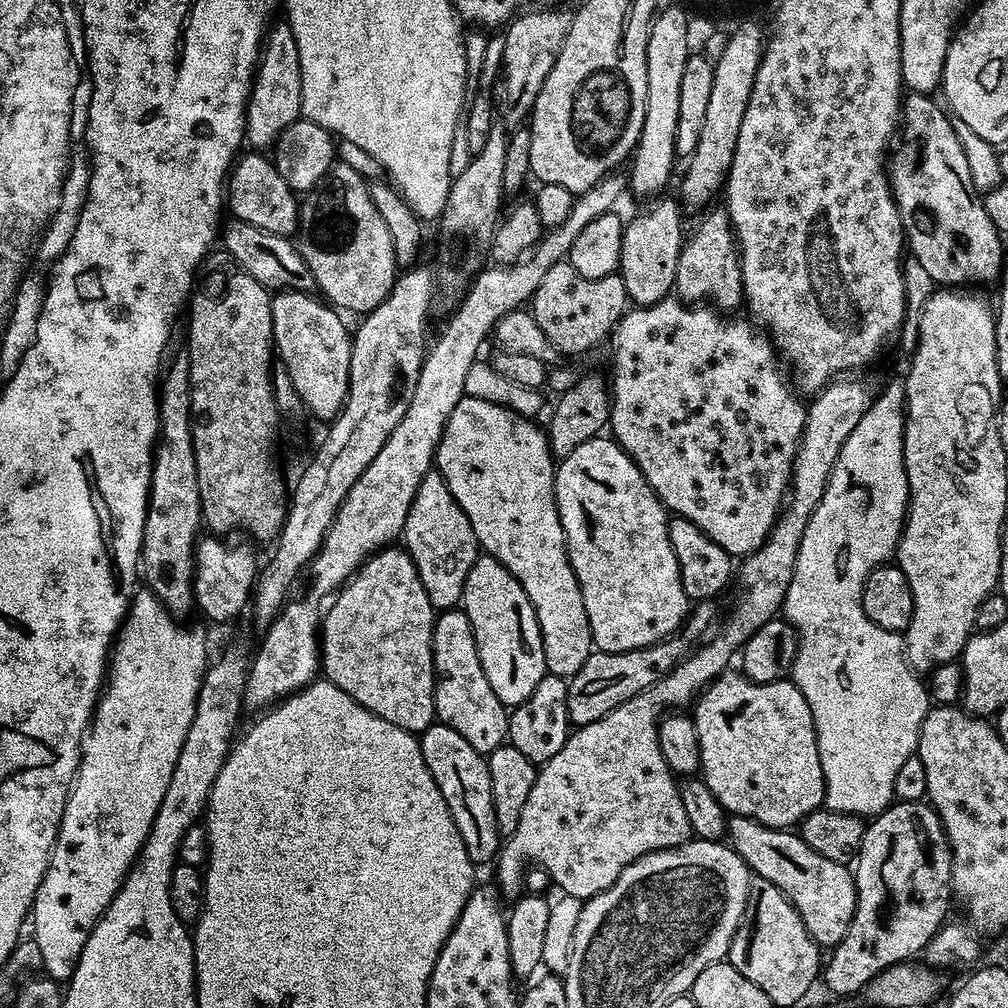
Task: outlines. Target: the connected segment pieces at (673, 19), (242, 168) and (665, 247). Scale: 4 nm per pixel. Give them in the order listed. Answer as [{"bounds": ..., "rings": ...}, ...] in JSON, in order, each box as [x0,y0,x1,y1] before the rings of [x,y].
[{"bounds":[629,6,691,196],"rings":[[[676,6],[664,7],[653,17],[646,50],[646,115],[642,134],[630,160],[629,189],[632,194],[648,196],[659,192],[670,180],[674,162],[677,161],[676,136],[679,115],[679,91],[682,75],[691,52],[687,45],[687,11]]]},{"bounds":[226,150,300,237],"rings":[[[256,150],[245,151],[233,163],[226,181],[226,208],[235,219],[258,226],[258,230],[287,237],[295,233],[296,219],[300,216],[297,193],[292,191],[286,178],[278,174],[271,159]]]},{"bounds":[618,199,686,306],"rings":[[[653,199],[645,212],[638,213],[632,221],[629,219],[622,234],[618,275],[626,286],[629,301],[636,306],[667,300],[674,289],[674,270],[678,270],[678,254],[686,232],[680,229],[681,205],[675,199],[662,199]]]}]

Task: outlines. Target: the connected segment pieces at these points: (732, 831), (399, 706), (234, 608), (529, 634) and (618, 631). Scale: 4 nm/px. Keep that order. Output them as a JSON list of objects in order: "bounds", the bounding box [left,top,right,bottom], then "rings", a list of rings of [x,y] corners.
[{"bounds":[726,816,856,946],"rings":[[[745,816],[727,817],[726,840],[755,875],[774,882],[786,894],[815,944],[835,946],[844,937],[856,909],[856,878],[849,865],[822,858],[795,831],[767,828]]]},{"bounds":[318,546,437,734],"rings":[[[400,546],[380,549],[335,593],[323,613],[318,629],[322,676],[378,718],[413,734],[426,731],[436,720],[432,626],[437,615],[411,554]]]},{"bounds":[192,534,258,624],"rings":[[[212,534],[197,539],[194,549],[196,565],[192,571],[192,598],[198,612],[200,608],[201,614],[204,615],[206,619],[213,620],[216,624],[228,624],[243,608],[245,611],[245,609],[249,607],[252,593],[256,586],[258,563],[256,564],[256,556],[250,549],[231,548],[230,545],[223,544],[220,540],[223,539],[217,538]]]},{"bounds":[462,554,546,706],"rings":[[[480,554],[470,567],[464,582],[462,611],[467,614],[478,646],[478,658],[490,682],[490,690],[498,694],[505,706],[526,702],[546,673],[542,634],[530,598],[522,586],[496,559]]]},{"bounds":[556,434,690,652],"rings":[[[601,434],[590,438],[586,442],[582,442],[582,446],[578,446],[578,450],[573,450],[565,460],[559,461],[556,469],[556,505],[558,506],[558,514],[560,515],[560,521],[562,522],[562,530],[564,531],[564,541],[568,547],[568,561],[572,563],[572,569],[576,575],[576,581],[578,586],[582,590],[582,606],[586,606],[586,618],[590,622],[590,634],[592,635],[592,643],[599,651],[602,652],[629,652],[630,650],[638,650],[639,648],[645,648],[651,644],[656,644],[660,640],[667,640],[669,636],[679,633],[683,623],[688,619],[690,615],[690,601],[686,590],[682,590],[682,578],[678,574],[678,558],[674,558],[674,550],[670,546],[670,538],[668,537],[668,521],[670,519],[669,513],[666,511],[663,504],[654,494],[654,490],[646,482],[646,478],[642,474],[642,470],[638,470],[638,466],[632,461],[631,456],[616,443],[615,439],[609,438],[607,435]]]}]

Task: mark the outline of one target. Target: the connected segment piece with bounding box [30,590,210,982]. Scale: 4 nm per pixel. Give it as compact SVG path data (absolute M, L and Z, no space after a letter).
M143 590L144 592L137 591L132 597L132 602L128 606L128 614L124 618L124 623L120 625L119 632L116 633L115 641L112 645L110 653L110 659L108 661L108 671L106 673L106 683L101 691L100 699L96 702L96 710L92 713L92 723L88 725L88 731L84 733L84 739L80 746L80 765L76 768L76 776L72 780L72 788L68 792L68 801L64 807L64 813L60 819L60 829L56 835L56 841L52 847L52 853L48 859L48 870L43 876L42 882L39 884L39 888L36 891L35 898L32 904L32 911L30 918L32 923L34 922L34 942L37 946L36 950L40 958L40 962L43 968L46 970L45 975L57 982L66 982L71 979L73 971L75 970L78 962L78 958L81 956L82 950L85 948L86 940L89 938L89 934L92 933L93 926L96 925L97 921L100 920L102 913L108 909L110 902L114 899L117 894L117 890L121 888L122 882L125 880L125 875L132 868L132 863L136 861L136 855L142 850L142 846L146 842L146 838L150 834L150 826L154 822L154 818L158 814L158 806L162 806L162 797L165 796L166 790L170 786L170 778L174 774L174 762L178 762L178 754L182 754L182 742L186 742L186 730L190 730L190 722L194 722L194 714L196 713L196 703L198 702L198 694L200 693L200 683L204 680L204 673L208 671L210 663L210 655L208 656L208 644L204 641L204 632L200 628L187 628L184 624L179 624L177 617L173 613L168 612L164 608L163 602L150 590Z

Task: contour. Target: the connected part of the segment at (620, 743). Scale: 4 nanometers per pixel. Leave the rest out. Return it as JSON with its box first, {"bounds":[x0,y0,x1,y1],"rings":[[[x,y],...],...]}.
{"bounds":[494,374,878,902],"rings":[[[852,374],[847,378],[837,378],[811,397],[812,404],[810,400],[807,405],[808,417],[794,458],[792,483],[786,503],[766,542],[739,561],[736,597],[732,600],[732,609],[729,610],[724,625],[723,620],[719,625],[720,633],[718,628],[715,634],[693,647],[658,682],[634,698],[622,702],[622,706],[610,710],[610,714],[589,724],[579,725],[562,748],[539,765],[534,787],[526,797],[526,806],[522,806],[522,818],[518,818],[518,830],[514,830],[514,834],[503,841],[494,861],[494,884],[501,897],[519,897],[524,887],[524,873],[530,866],[535,866],[546,870],[553,885],[557,889],[560,887],[559,891],[563,895],[573,896],[583,902],[613,886],[618,880],[618,874],[622,874],[622,870],[636,859],[651,852],[678,848],[688,843],[693,830],[686,818],[685,807],[682,806],[677,777],[666,766],[666,758],[662,758],[662,750],[658,746],[660,721],[669,710],[683,709],[683,704],[691,705],[712,681],[729,671],[731,664],[728,663],[737,659],[746,641],[762,626],[766,626],[766,622],[777,619],[778,613],[783,609],[786,590],[796,573],[796,555],[798,546],[802,546],[802,534],[806,534],[806,526],[814,510],[818,510],[822,494],[826,494],[834,462],[838,462],[838,454],[842,446],[846,446],[846,438],[850,438],[854,426],[858,426],[862,414],[866,414],[866,410],[870,410],[876,400],[878,384],[872,380],[863,380],[860,376],[863,375]]]}

